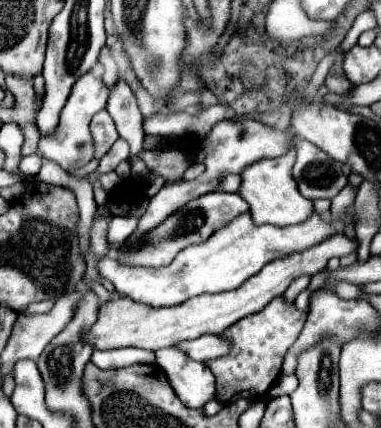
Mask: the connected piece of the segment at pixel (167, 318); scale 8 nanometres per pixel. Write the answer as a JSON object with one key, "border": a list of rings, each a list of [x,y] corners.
{"border":[[[337,232],[319,244],[283,256],[275,258],[273,262],[265,264],[255,276],[251,276],[247,282],[243,282],[235,290],[219,292],[219,294],[201,294],[195,298],[189,298],[183,304],[177,306],[163,306],[163,308],[153,308],[149,304],[133,302],[131,298],[117,298],[107,304],[101,304],[99,308],[99,318],[95,322],[95,328],[87,332],[87,342],[99,350],[113,350],[113,348],[143,348],[143,350],[159,350],[159,348],[169,348],[175,346],[183,340],[193,340],[199,338],[201,334],[221,334],[229,326],[233,326],[237,320],[243,316],[255,314],[263,310],[273,298],[281,296],[287,286],[299,278],[299,276],[313,276],[321,270],[325,270],[329,258],[337,256],[347,256],[359,248],[357,238],[349,238],[343,232]]]}

